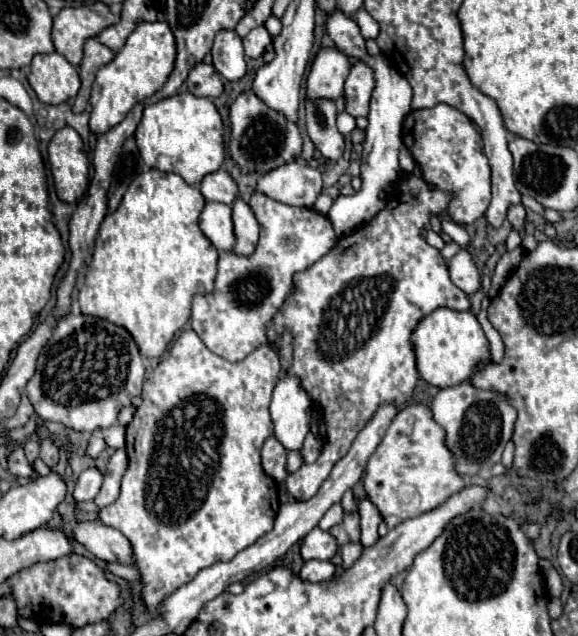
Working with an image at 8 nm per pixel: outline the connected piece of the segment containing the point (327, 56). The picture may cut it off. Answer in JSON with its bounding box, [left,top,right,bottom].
[307,48,349,100]

